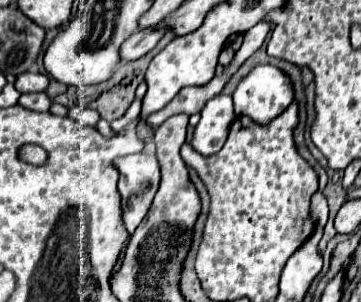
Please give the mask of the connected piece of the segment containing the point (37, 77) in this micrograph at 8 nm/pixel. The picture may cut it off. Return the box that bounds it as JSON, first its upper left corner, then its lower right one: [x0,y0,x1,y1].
[16,71,50,93]

